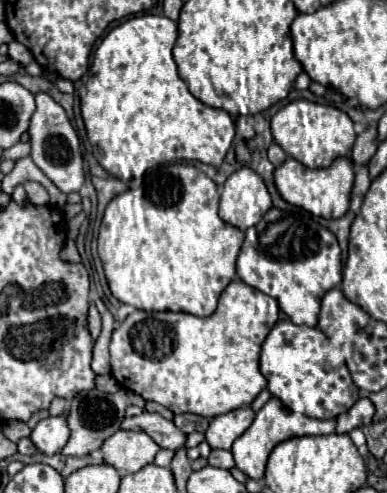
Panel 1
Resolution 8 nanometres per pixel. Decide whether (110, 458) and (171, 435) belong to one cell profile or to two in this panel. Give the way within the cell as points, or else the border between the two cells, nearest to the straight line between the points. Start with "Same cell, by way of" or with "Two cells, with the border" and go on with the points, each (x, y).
Two cells, with the border (120, 430), (147, 433), (156, 442), (156, 445), (160, 446), (160, 449)

